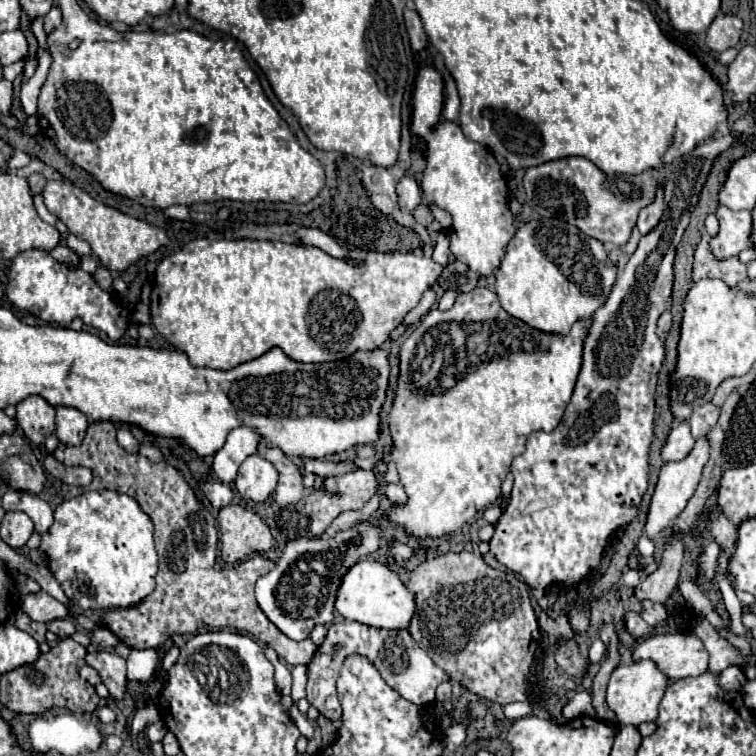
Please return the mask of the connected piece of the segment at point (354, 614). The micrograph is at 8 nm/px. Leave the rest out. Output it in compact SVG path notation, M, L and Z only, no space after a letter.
M364 559L346 573L336 597L336 611L350 621L358 621L380 629L408 629L416 611L414 593L400 581L400 577L384 563Z

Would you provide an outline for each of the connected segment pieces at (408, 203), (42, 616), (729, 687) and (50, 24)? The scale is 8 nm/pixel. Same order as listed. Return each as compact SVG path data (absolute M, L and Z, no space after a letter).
M402 177L396 185L396 193L398 193L400 209L406 213L410 213L414 207L422 203L422 189L414 177Z
M26 595L22 599L22 611L40 623L50 623L54 619L68 619L72 615L70 607L58 599L36 599L38 595Z
M732 665L732 667L724 669L724 671L722 671L722 675L720 675L720 679L718 679L718 685L720 685L726 693L740 691L744 683L746 683L746 677L744 677L744 673L742 673L736 665Z
M54 5L46 15L44 15L44 31L52 33L58 25L62 23L62 11L58 5Z

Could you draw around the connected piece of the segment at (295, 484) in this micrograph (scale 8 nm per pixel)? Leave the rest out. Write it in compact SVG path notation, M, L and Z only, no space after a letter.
M264 445L262 449L264 459L268 459L280 473L278 487L274 493L274 501L278 505L294 505L302 499L302 473L294 461L288 459L288 455L282 453L280 447Z

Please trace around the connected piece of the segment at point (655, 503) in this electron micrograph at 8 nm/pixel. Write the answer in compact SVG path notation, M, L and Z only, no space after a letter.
M698 437L696 443L694 443L694 449L682 459L682 461L670 461L670 463L664 463L662 471L660 471L660 477L658 477L658 485L656 485L656 491L652 495L652 503L650 503L650 511L648 511L648 521L646 521L646 535L650 539L654 539L660 531L664 531L672 519L676 519L688 499L694 495L700 479L702 479L702 469L704 465L708 463L708 457L710 457L710 443L708 443L708 437Z

